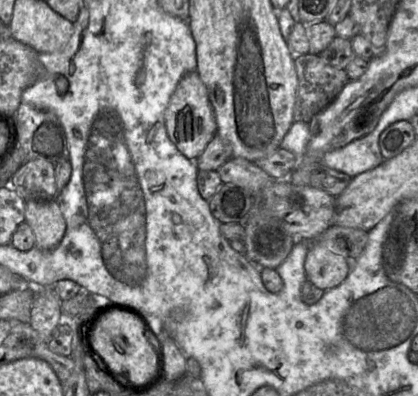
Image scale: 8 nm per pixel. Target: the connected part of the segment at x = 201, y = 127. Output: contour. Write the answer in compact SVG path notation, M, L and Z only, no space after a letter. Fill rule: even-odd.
M196 71L187 73L179 81L165 112L165 127L169 139L186 158L195 161L217 134L214 111L208 90Z

